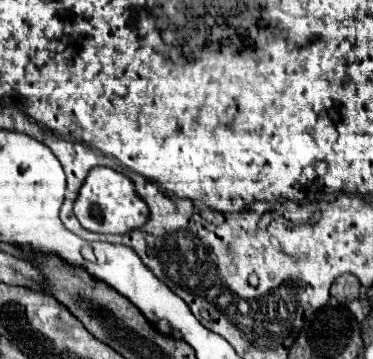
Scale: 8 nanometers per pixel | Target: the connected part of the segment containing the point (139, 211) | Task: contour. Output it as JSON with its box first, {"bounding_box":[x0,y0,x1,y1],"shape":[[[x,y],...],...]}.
{"bounding_box":[75,166,149,234],"shape":[[[97,166],[89,172],[85,184],[79,190],[79,198],[75,200],[75,216],[89,232],[127,234],[131,230],[141,228],[149,220],[149,208],[137,196],[135,186],[127,176],[105,166]]]}

